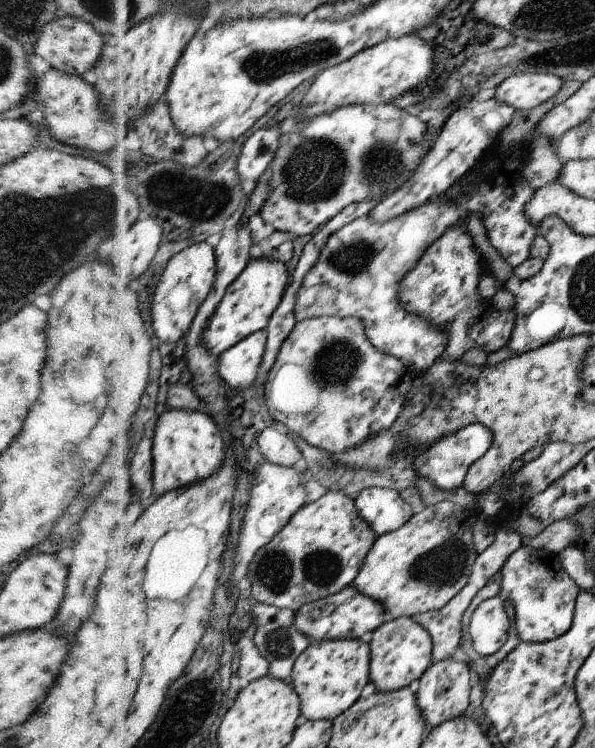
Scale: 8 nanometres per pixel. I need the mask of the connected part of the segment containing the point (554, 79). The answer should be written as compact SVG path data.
M550 73L519 74L501 83L495 96L515 109L530 110L550 101L563 86L563 79Z

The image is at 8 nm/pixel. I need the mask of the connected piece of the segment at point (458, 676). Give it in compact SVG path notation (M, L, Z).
M454 658L433 662L430 668L424 672L415 683L415 694L418 696L419 709L427 724L427 730L464 716L469 704L470 688L473 687L470 684L472 677L468 672L468 664L456 662Z

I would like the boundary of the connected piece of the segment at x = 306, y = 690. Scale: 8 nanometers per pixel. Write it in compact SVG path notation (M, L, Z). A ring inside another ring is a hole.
M359 638L336 639L312 643L312 646L298 658L293 670L293 685L301 696L303 715L310 721L328 719L335 721L341 714L351 709L364 694L364 686L368 684L368 662L371 662L371 648Z

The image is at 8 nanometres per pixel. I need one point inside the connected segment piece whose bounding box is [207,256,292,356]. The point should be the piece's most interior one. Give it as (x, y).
(250, 304)

